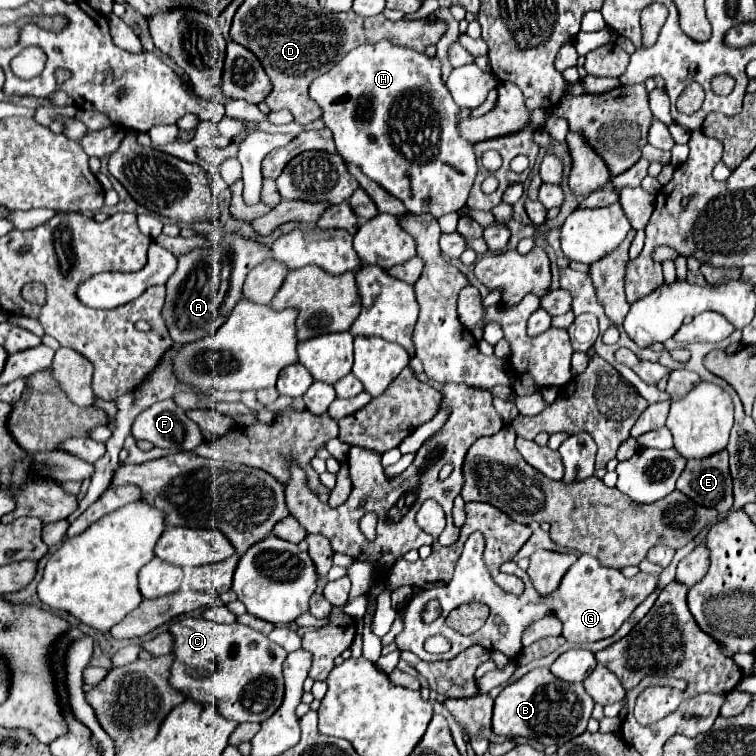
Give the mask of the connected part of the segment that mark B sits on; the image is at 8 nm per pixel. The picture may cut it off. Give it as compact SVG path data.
M534 668L498 694L498 698L494 700L492 728L502 736L532 736L544 746L562 746L564 742L580 736L586 730L592 708L594 700L592 696L588 696L582 684L568 684L556 678L548 668Z

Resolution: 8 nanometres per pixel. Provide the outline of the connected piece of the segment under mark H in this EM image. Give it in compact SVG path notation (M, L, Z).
M382 40L378 44L362 44L354 50L350 50L332 70L328 70L326 74L318 76L312 84L310 84L310 98L320 106L322 110L322 122L324 126L332 132L334 144L336 144L336 152L342 156L342 160L346 164L354 164L360 168L360 172L374 180L376 184L380 184L388 194L392 194L394 198L402 200L404 206L412 212L412 214L432 214L434 218L440 218L444 214L450 212L460 212L466 206L466 198L470 194L470 188L474 184L474 178L478 174L478 166L476 166L476 154L472 152L472 142L464 140L458 132L458 122L460 122L460 106L454 104L444 80L442 80L442 70L440 70L440 62L436 58L428 58L424 52L416 52L404 46L396 46L388 40Z

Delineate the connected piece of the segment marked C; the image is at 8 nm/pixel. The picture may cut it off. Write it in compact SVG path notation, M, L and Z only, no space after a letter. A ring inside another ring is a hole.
M184 618L170 628L176 660L170 668L170 684L190 700L212 704L218 712L242 722L264 722L284 700L282 664L288 652L264 634L244 624L216 624L204 618ZM248 688L248 692L246 692Z

